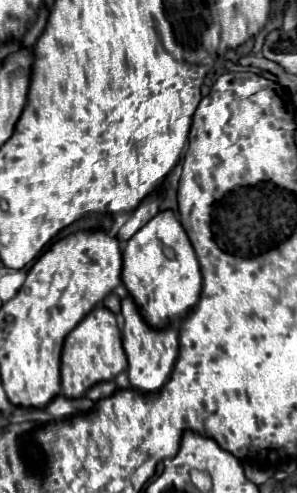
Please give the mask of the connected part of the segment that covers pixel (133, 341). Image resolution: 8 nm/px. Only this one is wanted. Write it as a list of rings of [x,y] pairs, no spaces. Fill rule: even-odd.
[[[130,297],[122,299],[122,315],[126,319],[124,333],[122,333],[122,345],[124,345],[126,357],[128,357],[126,373],[130,379],[130,387],[136,391],[142,391],[142,393],[154,393],[172,375],[172,369],[174,369],[176,357],[178,357],[178,333],[172,327],[168,327],[164,331],[152,331],[138,315],[138,309]]]

